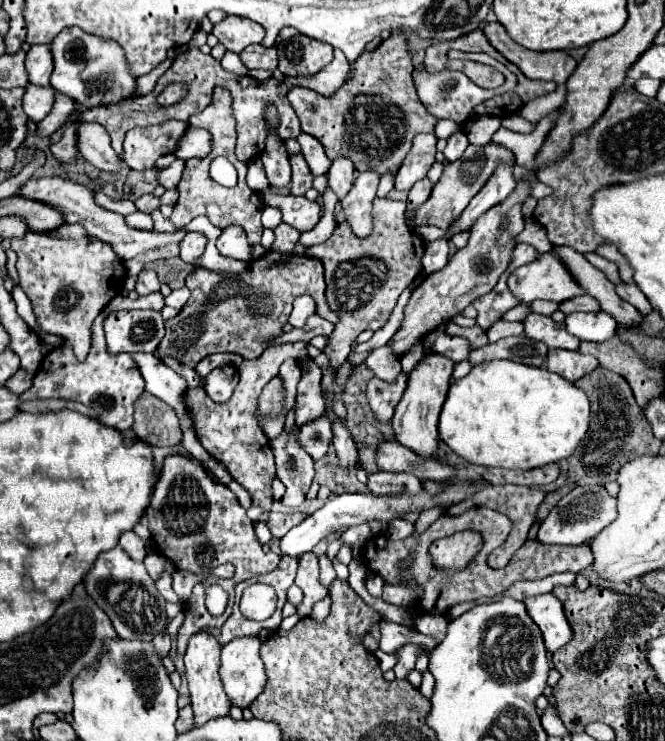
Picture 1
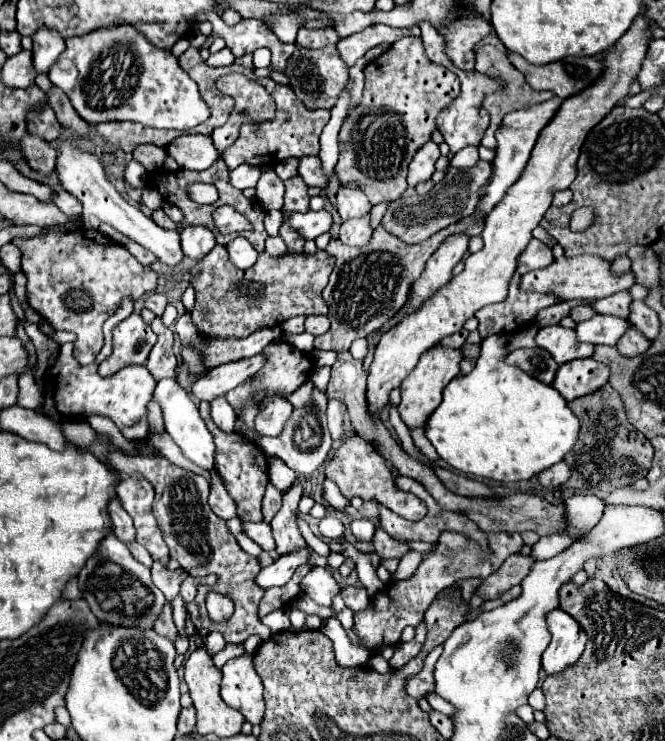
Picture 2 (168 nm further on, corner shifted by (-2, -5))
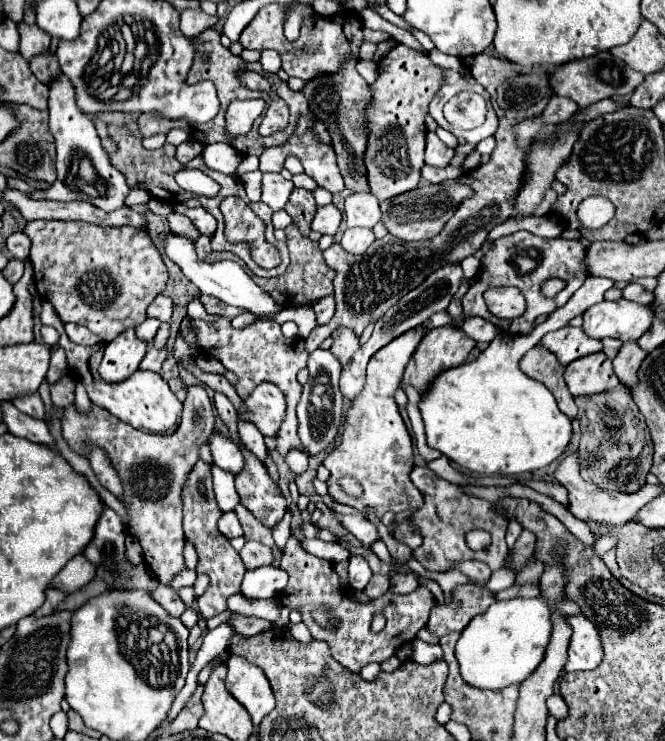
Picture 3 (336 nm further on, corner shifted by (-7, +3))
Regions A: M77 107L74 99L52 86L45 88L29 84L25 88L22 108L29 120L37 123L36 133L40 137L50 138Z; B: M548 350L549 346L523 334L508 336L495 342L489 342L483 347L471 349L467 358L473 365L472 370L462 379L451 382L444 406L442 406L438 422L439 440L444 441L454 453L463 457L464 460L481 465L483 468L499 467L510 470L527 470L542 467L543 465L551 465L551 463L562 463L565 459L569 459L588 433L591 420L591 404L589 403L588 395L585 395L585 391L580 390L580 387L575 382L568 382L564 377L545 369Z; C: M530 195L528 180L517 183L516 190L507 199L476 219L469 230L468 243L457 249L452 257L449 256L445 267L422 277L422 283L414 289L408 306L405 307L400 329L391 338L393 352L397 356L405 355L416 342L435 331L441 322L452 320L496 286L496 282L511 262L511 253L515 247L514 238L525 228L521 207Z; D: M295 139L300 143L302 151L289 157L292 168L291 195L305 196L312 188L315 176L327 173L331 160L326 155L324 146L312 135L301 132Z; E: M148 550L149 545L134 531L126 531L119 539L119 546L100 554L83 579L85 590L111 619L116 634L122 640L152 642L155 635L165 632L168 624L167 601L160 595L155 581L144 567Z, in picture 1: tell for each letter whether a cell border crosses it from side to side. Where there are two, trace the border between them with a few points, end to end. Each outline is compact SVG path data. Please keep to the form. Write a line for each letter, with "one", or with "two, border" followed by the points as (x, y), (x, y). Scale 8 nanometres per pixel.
A: two, border (55, 90), (49, 111), (37, 124)
B: two, border (473, 366), (482, 361), (508, 359), (544, 368)
C: one
D: two, border (301, 151), (307, 167), (314, 176)
E: two, border (119, 545), (131, 558), (142, 563)

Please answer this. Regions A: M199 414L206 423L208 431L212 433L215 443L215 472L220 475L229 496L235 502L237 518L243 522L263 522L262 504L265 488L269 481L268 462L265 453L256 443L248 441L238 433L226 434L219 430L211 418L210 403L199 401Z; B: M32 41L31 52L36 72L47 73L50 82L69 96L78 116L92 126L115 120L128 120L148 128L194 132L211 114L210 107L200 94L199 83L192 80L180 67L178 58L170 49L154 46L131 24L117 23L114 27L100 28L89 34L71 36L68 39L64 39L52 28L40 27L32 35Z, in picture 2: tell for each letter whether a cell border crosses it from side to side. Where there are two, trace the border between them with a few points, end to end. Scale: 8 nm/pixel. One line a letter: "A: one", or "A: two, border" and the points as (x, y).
A: one
B: two, border (65, 39), (64, 49), (46, 72)

